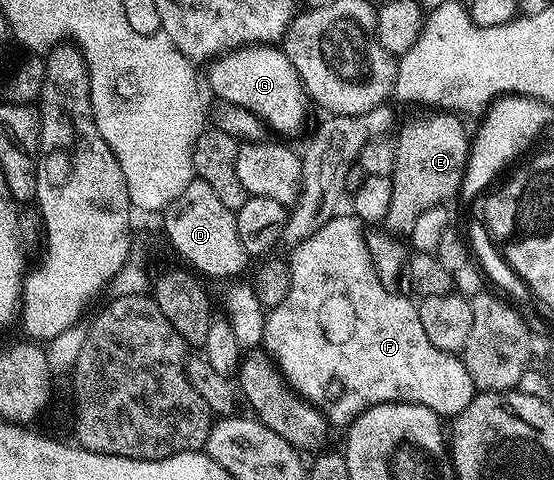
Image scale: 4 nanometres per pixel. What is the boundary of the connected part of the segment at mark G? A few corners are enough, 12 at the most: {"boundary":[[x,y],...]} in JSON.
{"boundary":[[245,43],[210,60],[217,99],[272,130],[305,121],[284,48]]}

